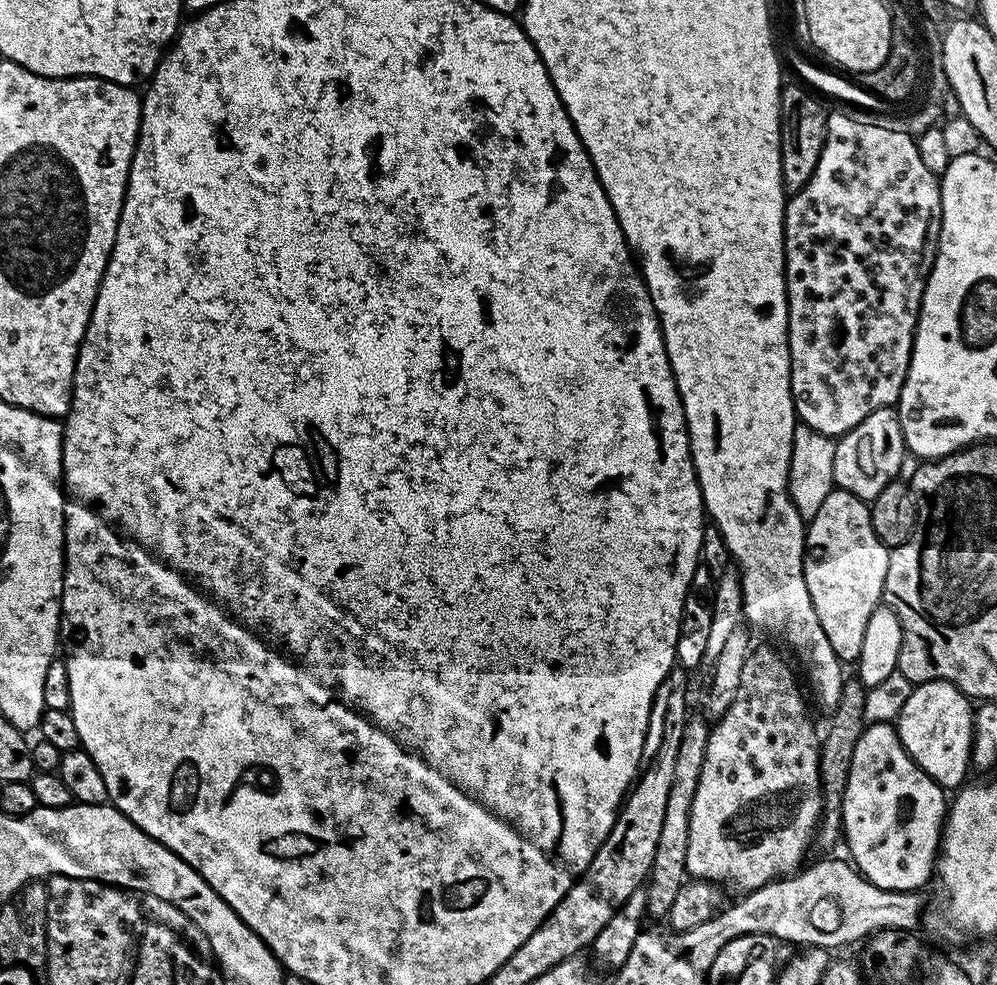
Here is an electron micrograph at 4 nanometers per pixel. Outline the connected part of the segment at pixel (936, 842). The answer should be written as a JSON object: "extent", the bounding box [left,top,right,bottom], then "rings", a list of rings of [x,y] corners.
{"extent":[842,724,945,892],"rings":[[[868,724],[854,746],[842,806],[842,840],[845,845],[848,843],[847,855],[856,871],[882,890],[914,892],[923,889],[923,884],[931,876],[933,879],[938,868],[945,819],[945,789],[924,773],[914,758],[910,758],[895,727],[892,724]]]}

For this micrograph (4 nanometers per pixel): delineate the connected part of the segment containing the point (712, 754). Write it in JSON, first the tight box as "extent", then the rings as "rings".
{"extent":[686,647,822,893],"rings":[[[753,647],[749,651],[746,658],[746,666],[742,666],[742,682],[738,682],[738,694],[734,694],[734,702],[730,702],[730,710],[726,710],[726,714],[720,717],[718,723],[711,729],[706,742],[706,762],[702,762],[702,774],[698,777],[698,790],[694,790],[694,806],[690,810],[690,840],[686,845],[686,870],[689,877],[698,880],[711,880],[717,886],[725,886],[724,884],[733,884],[734,887],[740,888],[741,893],[753,892],[758,886],[766,886],[771,880],[779,880],[785,876],[791,876],[805,863],[804,855],[811,849],[814,844],[816,835],[816,826],[820,822],[820,808],[822,807],[822,790],[820,789],[820,748],[821,737],[817,734],[816,728],[812,725],[812,720],[808,717],[808,704],[804,701],[804,696],[800,693],[800,684],[796,681],[796,676],[792,673],[792,668],[775,652],[772,648],[756,648]]]}

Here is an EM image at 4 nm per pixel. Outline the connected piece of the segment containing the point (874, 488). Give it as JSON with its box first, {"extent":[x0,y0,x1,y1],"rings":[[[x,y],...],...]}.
{"extent":[834,407,906,502],"rings":[[[895,407],[879,408],[874,410],[854,430],[850,430],[846,435],[836,440],[836,449],[834,450],[834,484],[835,487],[846,490],[854,494],[859,500],[870,502],[890,481],[897,479],[902,466],[902,458],[906,455],[904,446],[904,435],[900,425],[900,414]]]}

